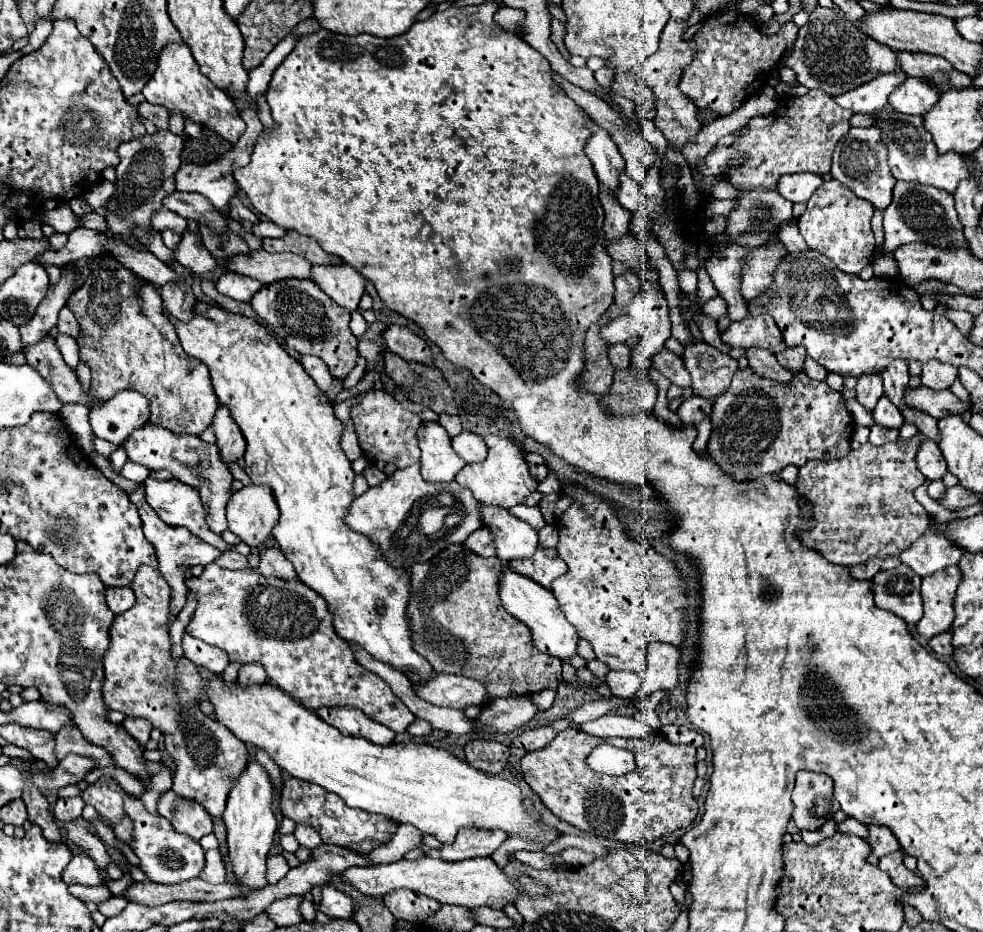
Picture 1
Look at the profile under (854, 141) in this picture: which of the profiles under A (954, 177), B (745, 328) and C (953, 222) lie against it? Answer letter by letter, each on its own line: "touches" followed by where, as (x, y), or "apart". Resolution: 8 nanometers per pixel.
A: touches (885, 149)
B: apart
C: touches (891, 195)

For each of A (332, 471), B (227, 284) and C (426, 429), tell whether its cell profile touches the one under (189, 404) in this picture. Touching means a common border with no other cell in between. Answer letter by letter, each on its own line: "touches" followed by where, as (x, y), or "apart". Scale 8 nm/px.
A: touches (195, 357)
B: apart
C: apart

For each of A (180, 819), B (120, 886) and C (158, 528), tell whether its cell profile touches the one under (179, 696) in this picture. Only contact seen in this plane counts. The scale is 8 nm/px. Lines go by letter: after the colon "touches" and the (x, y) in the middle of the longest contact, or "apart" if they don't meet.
A: touches (193, 802)
B: apart
C: touches (164, 577)

